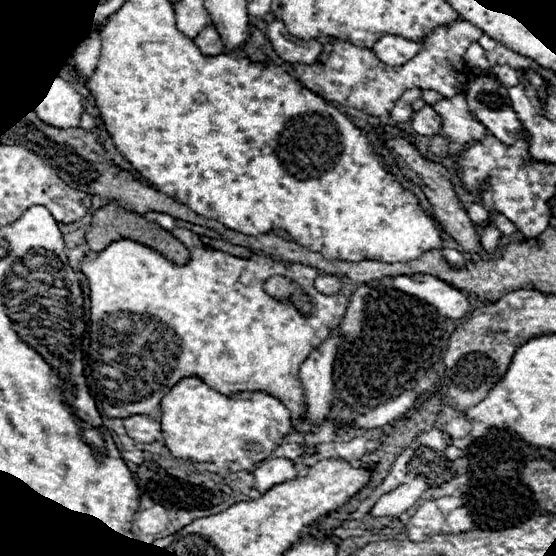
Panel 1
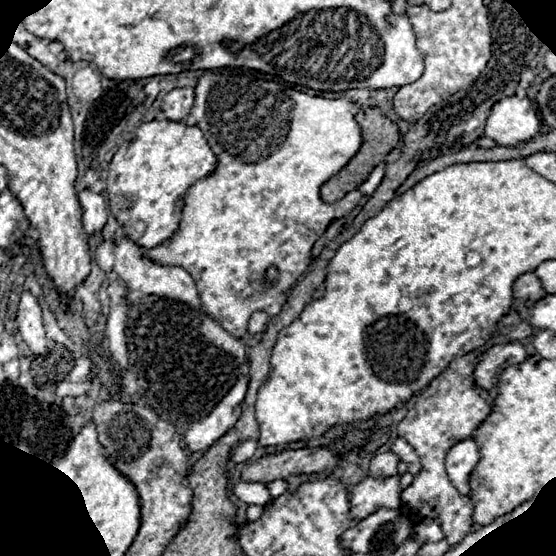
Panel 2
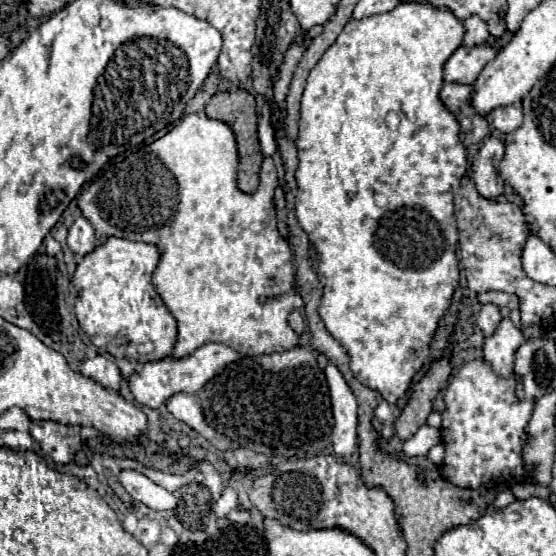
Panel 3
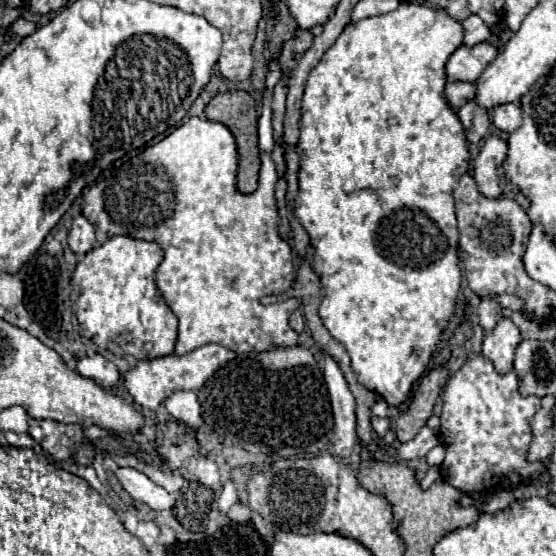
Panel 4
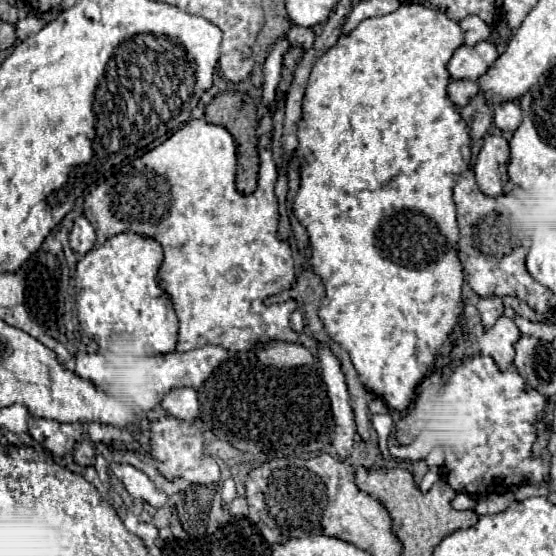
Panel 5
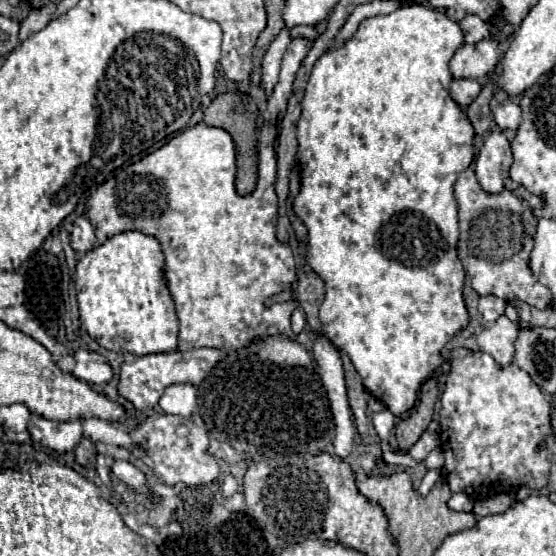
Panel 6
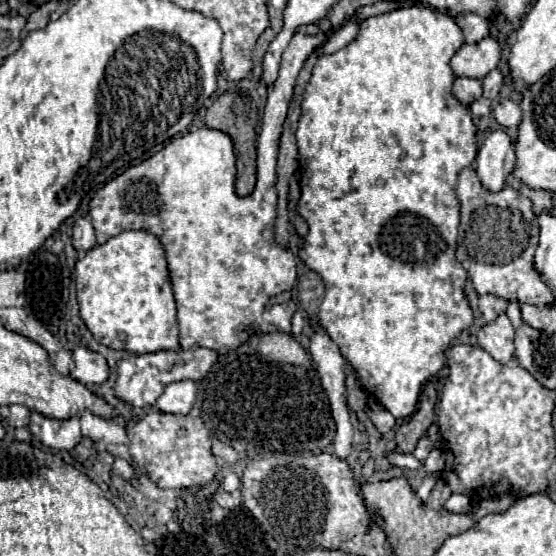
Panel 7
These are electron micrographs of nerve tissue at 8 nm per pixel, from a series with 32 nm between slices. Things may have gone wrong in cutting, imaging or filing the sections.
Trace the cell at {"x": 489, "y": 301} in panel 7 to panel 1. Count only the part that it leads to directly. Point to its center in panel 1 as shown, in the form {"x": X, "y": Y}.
{"x": 427, "y": 122}

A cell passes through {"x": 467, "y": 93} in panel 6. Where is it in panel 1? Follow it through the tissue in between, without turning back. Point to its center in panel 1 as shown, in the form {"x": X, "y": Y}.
{"x": 210, "y": 43}

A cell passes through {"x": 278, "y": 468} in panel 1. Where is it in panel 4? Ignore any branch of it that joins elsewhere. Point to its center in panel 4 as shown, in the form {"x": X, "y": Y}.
{"x": 98, "y": 367}

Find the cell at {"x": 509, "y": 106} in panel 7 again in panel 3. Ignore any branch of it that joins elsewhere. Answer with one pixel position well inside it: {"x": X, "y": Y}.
{"x": 508, "y": 119}

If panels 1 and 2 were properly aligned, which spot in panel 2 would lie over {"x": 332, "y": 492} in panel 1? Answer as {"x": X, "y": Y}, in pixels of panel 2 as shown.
{"x": 58, "y": 264}

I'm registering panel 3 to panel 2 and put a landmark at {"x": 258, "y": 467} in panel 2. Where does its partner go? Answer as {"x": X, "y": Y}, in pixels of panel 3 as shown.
{"x": 406, "y": 418}

